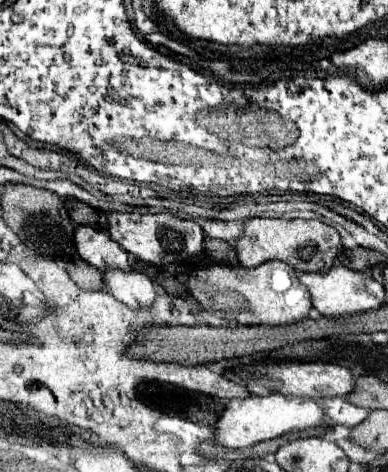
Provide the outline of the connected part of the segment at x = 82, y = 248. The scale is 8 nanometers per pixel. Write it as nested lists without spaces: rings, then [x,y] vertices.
[[[78,226],[74,232],[74,244],[78,254],[92,266],[96,266],[100,272],[104,272],[110,266],[116,266],[120,270],[130,270],[128,254],[112,240],[108,238],[108,230],[96,230],[92,226]]]

